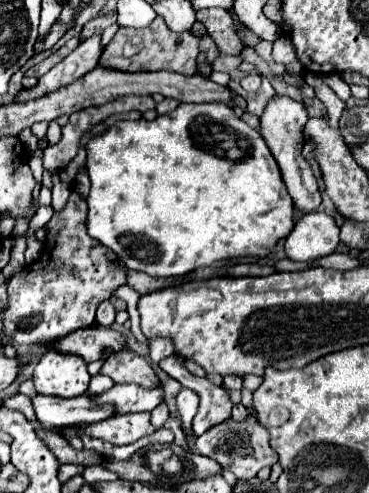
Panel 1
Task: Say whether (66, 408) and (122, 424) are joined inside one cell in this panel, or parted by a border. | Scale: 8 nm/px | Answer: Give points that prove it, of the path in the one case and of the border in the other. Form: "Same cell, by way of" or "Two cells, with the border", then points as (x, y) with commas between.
Two cells, with the border (61, 429), (63, 427), (78, 427), (103, 422), (103, 419), (111, 418), (114, 414)

